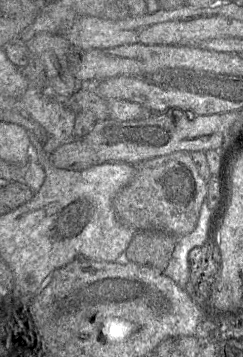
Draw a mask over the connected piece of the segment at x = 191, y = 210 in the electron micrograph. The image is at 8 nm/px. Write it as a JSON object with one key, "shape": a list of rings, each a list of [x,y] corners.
{"shape":[[[177,151],[134,166],[135,176],[113,200],[118,219],[136,231],[163,231],[176,238],[191,233],[208,193],[208,181],[198,173],[190,152]]]}

